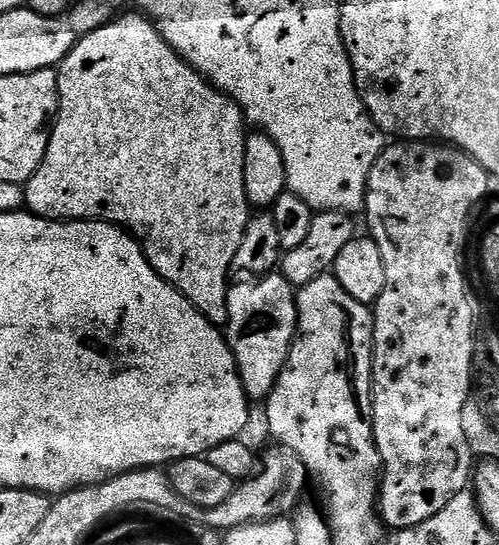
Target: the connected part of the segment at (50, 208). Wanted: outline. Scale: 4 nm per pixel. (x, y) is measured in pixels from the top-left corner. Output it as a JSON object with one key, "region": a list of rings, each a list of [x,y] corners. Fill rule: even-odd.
{"region":[[[118,16],[109,24],[91,31],[86,37],[80,38],[77,46],[61,60],[57,69],[57,115],[49,130],[43,163],[39,163],[35,175],[31,175],[31,179],[23,186],[25,209],[49,221],[110,221],[112,225],[120,225],[132,233],[136,241],[140,241],[145,258],[168,285],[175,286],[208,321],[224,323],[229,319],[225,306],[229,294],[227,286],[231,281],[228,273],[233,269],[233,260],[243,243],[251,216],[251,206],[243,187],[243,151],[247,132],[245,115],[226,93],[221,93],[209,84],[170,47],[148,17],[136,16]]]}

